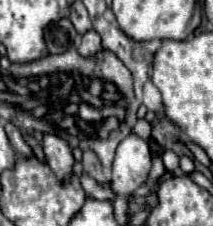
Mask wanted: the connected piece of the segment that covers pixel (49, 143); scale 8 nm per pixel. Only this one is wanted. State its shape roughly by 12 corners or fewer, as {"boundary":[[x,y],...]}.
{"boundary":[[44,134],[48,164],[60,182],[72,176],[70,146],[54,134]]}

